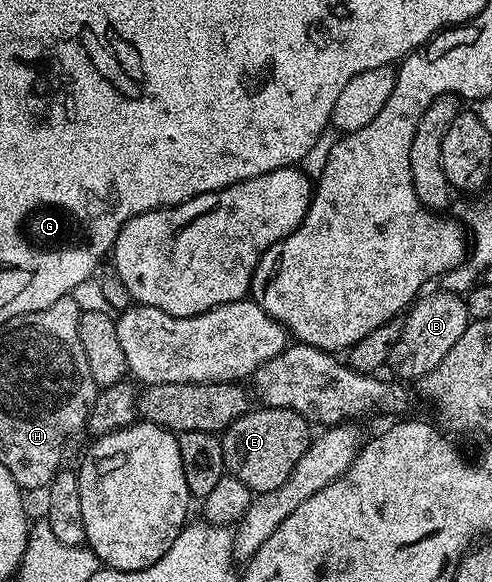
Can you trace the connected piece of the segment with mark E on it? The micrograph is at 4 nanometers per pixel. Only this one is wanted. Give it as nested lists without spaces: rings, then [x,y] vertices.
[[[264,405],[252,408],[222,431],[225,471],[248,486],[252,495],[273,492],[289,480],[293,468],[297,468],[297,462],[311,446],[312,437],[312,427],[289,408]]]

